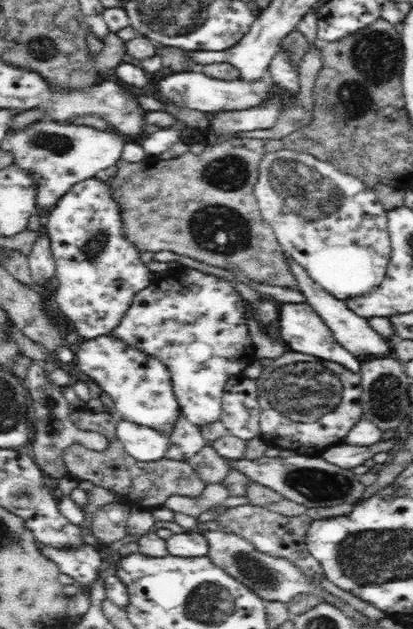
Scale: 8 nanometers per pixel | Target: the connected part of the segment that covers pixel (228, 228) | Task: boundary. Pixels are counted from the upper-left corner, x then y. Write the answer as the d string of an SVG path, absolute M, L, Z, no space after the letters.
M231 138L224 144L207 146L198 156L188 151L179 158L165 160L155 157L136 164L119 159L117 172L108 185L120 205L125 237L135 245L139 254L169 250L209 266L239 272L244 280L297 289L297 281L285 259L287 254L278 243L271 225L262 218L257 197L253 194L259 176L259 162L265 154L264 140Z

